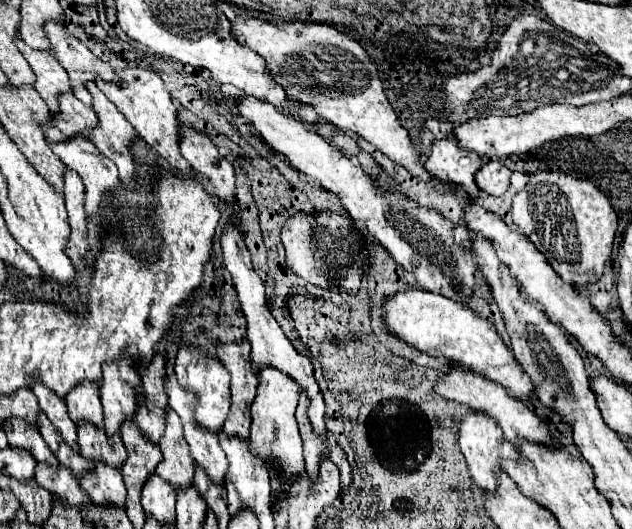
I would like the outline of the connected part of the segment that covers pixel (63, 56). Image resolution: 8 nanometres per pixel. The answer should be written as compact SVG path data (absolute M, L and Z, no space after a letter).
M46 21L44 31L46 37L50 39L50 49L54 57L68 73L74 95L82 103L90 105L90 93L86 93L84 81L78 83L78 79L90 81L90 77L106 77L108 81L112 81L114 69L108 63L100 61L96 55L92 55L72 33L66 31L66 25L56 21Z

